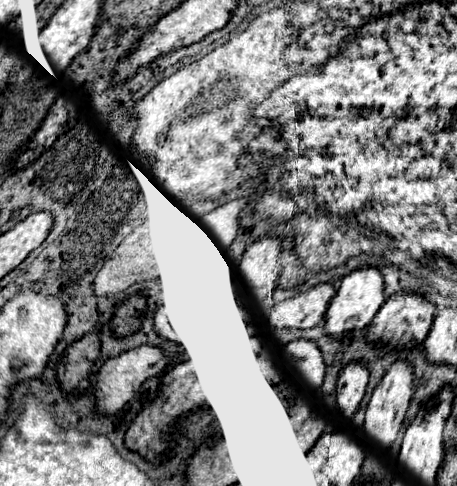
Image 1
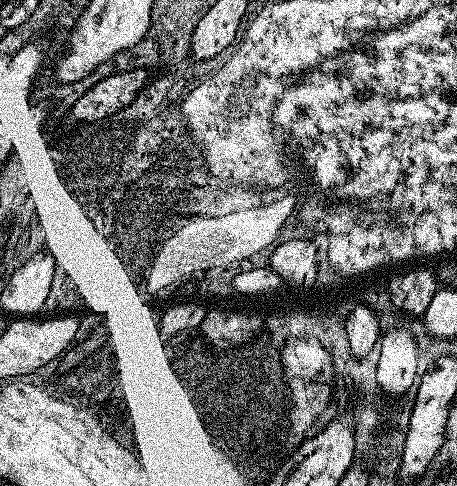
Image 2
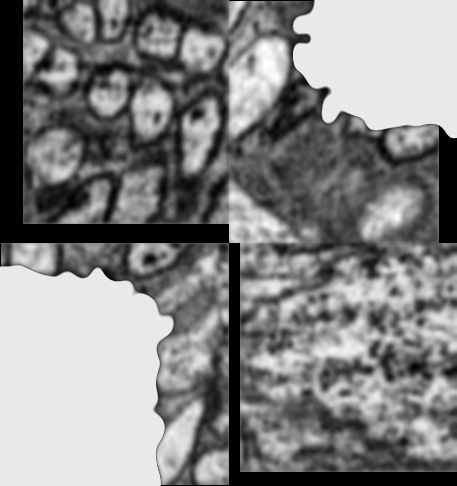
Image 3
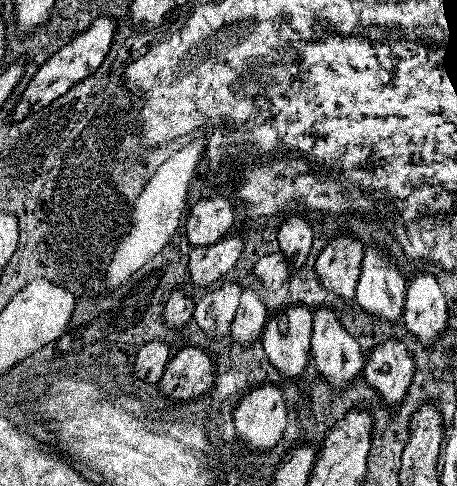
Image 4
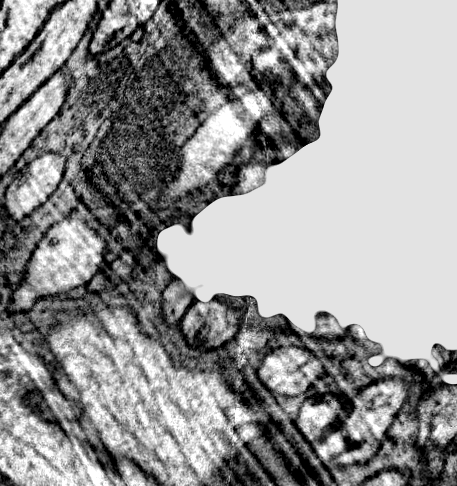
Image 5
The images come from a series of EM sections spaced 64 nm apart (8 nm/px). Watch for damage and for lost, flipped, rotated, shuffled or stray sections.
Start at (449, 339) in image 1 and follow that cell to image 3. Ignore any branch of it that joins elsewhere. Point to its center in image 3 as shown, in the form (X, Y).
(202, 52)

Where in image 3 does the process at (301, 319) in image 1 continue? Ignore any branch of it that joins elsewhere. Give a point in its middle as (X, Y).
(81, 22)

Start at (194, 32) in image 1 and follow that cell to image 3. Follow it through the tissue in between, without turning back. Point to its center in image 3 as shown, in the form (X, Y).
(156, 249)

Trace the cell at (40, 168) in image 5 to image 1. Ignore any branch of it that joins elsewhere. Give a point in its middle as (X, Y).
(8, 252)

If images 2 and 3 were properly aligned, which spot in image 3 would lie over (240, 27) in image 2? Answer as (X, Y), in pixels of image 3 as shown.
(182, 257)

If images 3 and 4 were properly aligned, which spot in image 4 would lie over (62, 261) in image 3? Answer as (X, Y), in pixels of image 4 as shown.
(60, 15)

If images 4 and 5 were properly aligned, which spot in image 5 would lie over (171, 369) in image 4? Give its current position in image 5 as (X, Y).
(190, 324)

